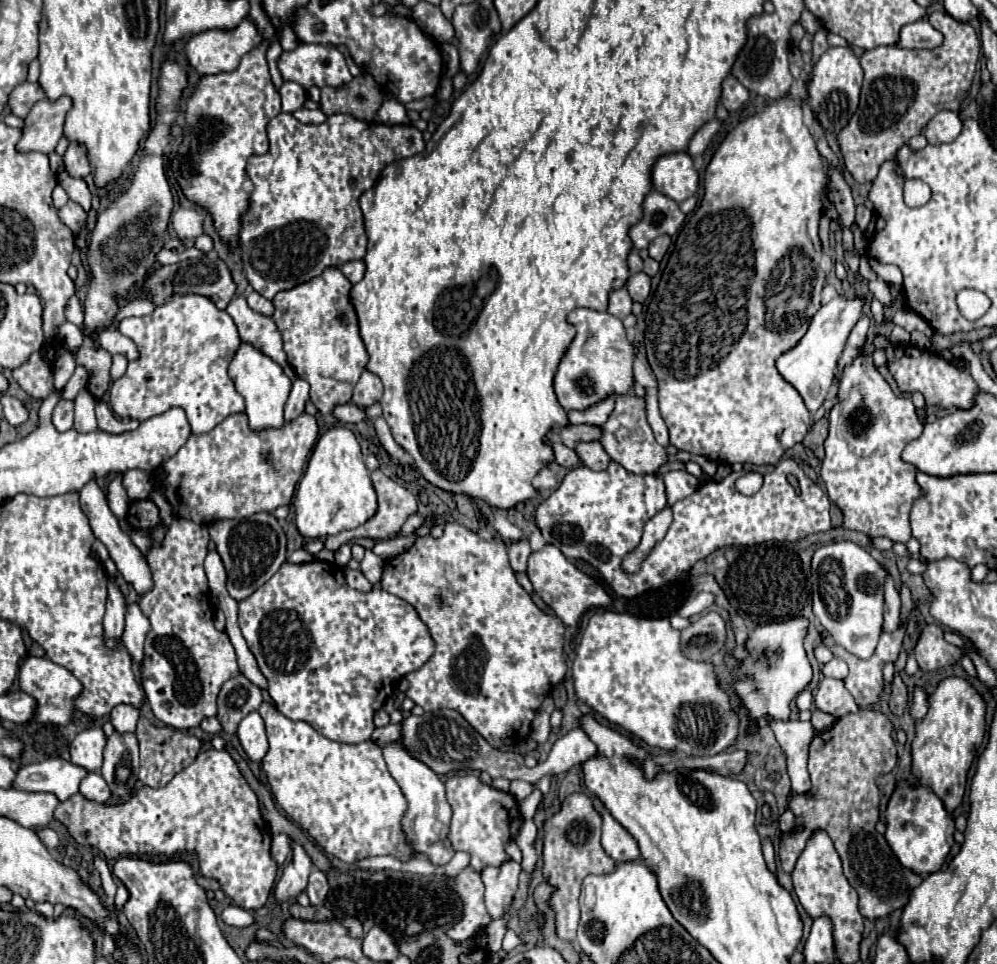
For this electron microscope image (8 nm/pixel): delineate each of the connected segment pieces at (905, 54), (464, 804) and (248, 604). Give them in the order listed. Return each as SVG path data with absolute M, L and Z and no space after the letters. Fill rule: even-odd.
M943 11L931 13L929 23L937 31L943 33L945 41L941 47L931 49L931 51L913 51L913 49L901 49L897 45L891 45L891 47L875 47L871 51L865 51L861 57L861 67L865 71L865 81L863 81L863 89L861 89L861 103L859 103L859 109L855 111L855 115L849 119L849 123L837 133L837 143L839 143L841 155L843 155L845 167L857 183L873 181L877 177L879 167L885 161L895 161L897 151L913 135L919 135L931 117L935 117L943 109L957 111L963 97L971 91L977 59L981 53L981 41L977 37L975 29L969 23L957 21Z
M453 775L445 781L447 801L453 809L449 825L449 841L453 851L467 851L471 855L469 867L481 873L483 867L499 867L509 861L505 845L515 839L519 827L523 825L523 815L519 811L517 799L505 791L485 785L477 775ZM509 817L509 825L507 825Z
M311 561L311 563L301 563L301 565L283 563L281 569L265 585L261 585L253 595L249 595L247 599L243 599L239 603L239 627L241 627L241 633L243 633L251 653L257 659L257 665L259 665L261 673L265 675L265 679L269 683L267 691L269 691L275 707L285 717L289 717L293 721L305 721L317 733L325 735L331 741L339 741L339 743L363 743L363 741L369 741L371 733L375 729L375 725L373 725L375 711L383 707L385 699L393 693L397 681L403 675L419 669L435 651L435 643L431 639L431 633L429 633L427 625L419 619L415 607L411 607L407 601L383 591L379 585L375 585L369 593L361 593L361 591L355 591L355 589L347 587L345 577L343 577L343 569L339 565L335 565L335 563L325 563L325 561Z

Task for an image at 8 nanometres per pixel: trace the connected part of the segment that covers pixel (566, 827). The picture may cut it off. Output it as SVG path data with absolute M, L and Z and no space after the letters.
M585 793L569 795L559 813L545 823L545 847L543 847L543 875L557 887L551 895L551 905L557 913L557 935L573 941L579 927L579 889L581 881L591 873L611 873L615 861L601 847L601 815L595 811L591 799Z

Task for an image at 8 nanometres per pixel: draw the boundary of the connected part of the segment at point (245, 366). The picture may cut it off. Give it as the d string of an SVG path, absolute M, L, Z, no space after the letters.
M241 343L239 351L235 353L231 365L229 365L229 377L235 383L237 393L245 399L245 413L249 417L249 427L253 431L265 431L265 429L279 429L283 427L283 407L287 401L287 395L291 391L291 379L283 373L283 369L263 353L259 353L253 345Z

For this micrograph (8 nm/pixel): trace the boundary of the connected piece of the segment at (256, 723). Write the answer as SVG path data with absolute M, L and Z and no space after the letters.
M257 711L249 713L239 723L237 737L239 737L243 751L247 753L251 761L261 761L265 757L269 745L267 745L267 735L265 735L265 723Z

